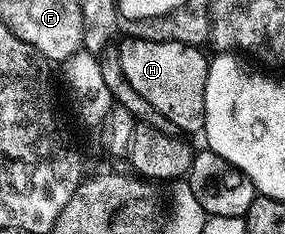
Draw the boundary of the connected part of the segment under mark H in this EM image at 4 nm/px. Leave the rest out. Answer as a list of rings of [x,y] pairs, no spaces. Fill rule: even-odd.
[[[124,36],[117,45],[121,71],[125,71],[129,87],[133,87],[133,91],[137,91],[137,95],[141,95],[141,99],[146,99],[156,111],[161,111],[161,115],[165,115],[165,119],[169,119],[169,123],[173,123],[173,127],[180,134],[198,134],[205,123],[205,79],[209,57],[203,52],[198,45],[186,45],[180,41],[150,41],[129,36]]]

